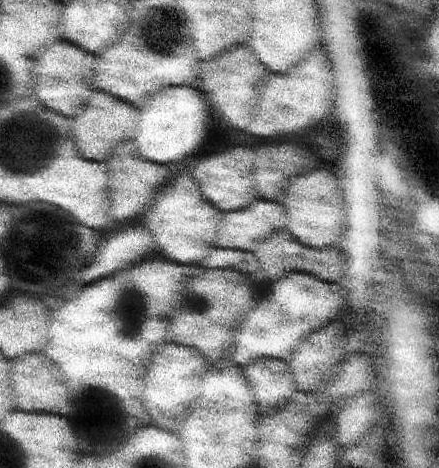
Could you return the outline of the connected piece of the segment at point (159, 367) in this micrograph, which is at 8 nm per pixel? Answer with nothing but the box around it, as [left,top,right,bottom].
[143,341,210,435]

